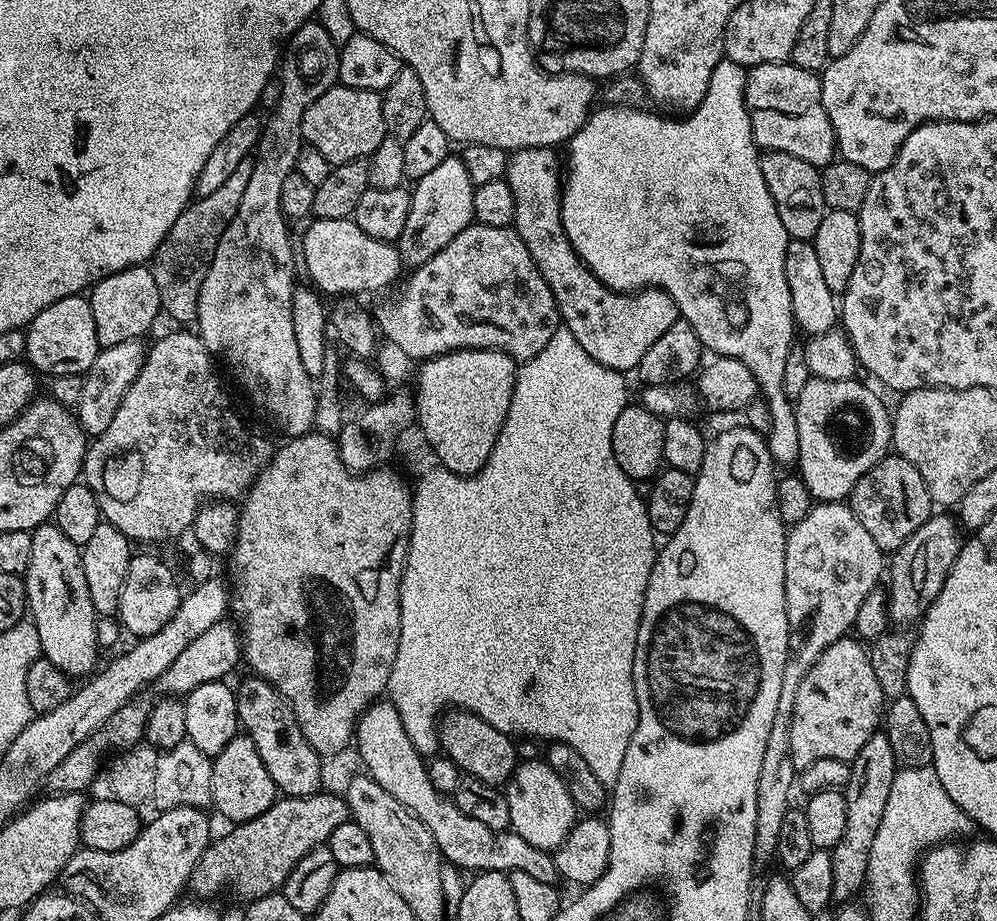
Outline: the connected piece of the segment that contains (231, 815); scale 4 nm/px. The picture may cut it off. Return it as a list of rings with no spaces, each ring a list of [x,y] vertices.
[[[237,734],[230,742],[226,742],[226,750],[222,750],[213,759],[210,774],[211,807],[217,808],[233,825],[244,824],[247,820],[258,818],[278,798],[278,789],[274,778],[270,778],[266,765],[258,754],[258,746],[246,734]]]

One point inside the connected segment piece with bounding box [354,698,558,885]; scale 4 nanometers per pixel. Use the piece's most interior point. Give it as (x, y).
(393, 761)

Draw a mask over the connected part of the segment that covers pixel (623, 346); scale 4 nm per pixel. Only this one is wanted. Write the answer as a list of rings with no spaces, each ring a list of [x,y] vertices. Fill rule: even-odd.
[[[521,148],[513,151],[508,158],[508,170],[506,179],[510,190],[514,194],[516,203],[516,218],[514,227],[516,233],[526,242],[526,250],[530,250],[530,258],[538,266],[542,278],[550,286],[550,290],[556,299],[556,305],[560,311],[560,319],[563,327],[578,338],[578,343],[582,345],[582,350],[590,354],[596,362],[602,362],[604,366],[610,366],[615,372],[631,373],[642,362],[646,350],[658,342],[658,337],[674,326],[674,322],[681,319],[678,306],[670,294],[663,292],[661,288],[641,288],[634,293],[613,292],[605,284],[600,283],[600,279],[588,269],[580,256],[572,248],[571,242],[566,238],[562,218],[560,217],[560,198],[562,195],[562,176],[556,171],[561,171],[562,160],[556,157],[557,153],[550,148]]]

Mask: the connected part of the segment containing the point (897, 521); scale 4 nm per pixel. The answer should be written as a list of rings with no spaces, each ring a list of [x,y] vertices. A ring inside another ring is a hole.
[[[895,454],[883,456],[875,466],[866,470],[866,474],[858,478],[846,503],[854,518],[866,526],[870,538],[874,538],[874,542],[888,554],[900,548],[902,542],[906,542],[906,538],[910,538],[910,534],[914,534],[914,530],[918,530],[918,526],[922,526],[934,512],[932,495],[926,490],[926,482],[922,482],[922,474],[918,474],[906,458]]]

